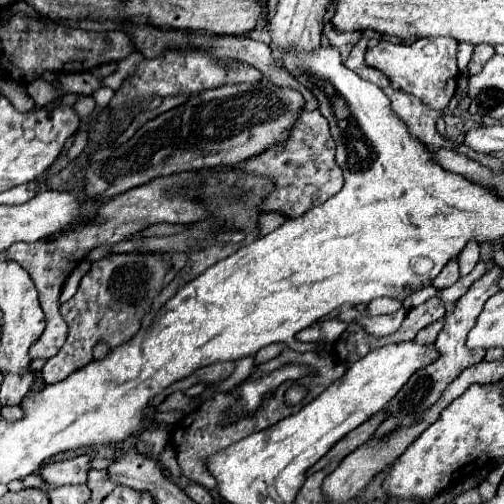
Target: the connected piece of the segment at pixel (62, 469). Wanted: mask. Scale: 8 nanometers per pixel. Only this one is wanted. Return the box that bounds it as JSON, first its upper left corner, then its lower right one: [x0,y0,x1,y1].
[42,455,90,485]

